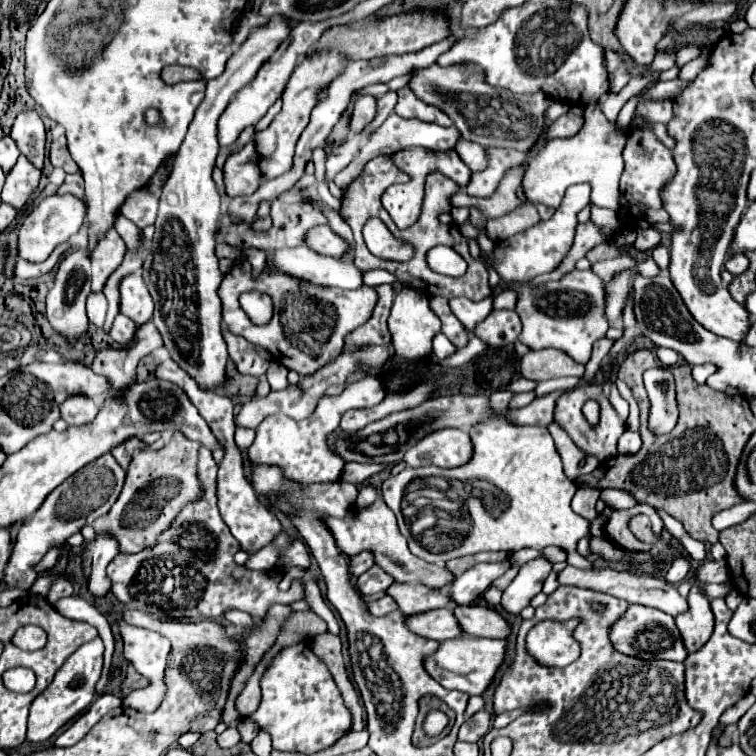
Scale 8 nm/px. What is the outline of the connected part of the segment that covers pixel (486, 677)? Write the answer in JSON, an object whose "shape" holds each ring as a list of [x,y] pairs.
{"shape":[[[464,635],[462,639],[452,639],[446,643],[440,643],[438,651],[432,655],[436,663],[436,679],[444,689],[456,689],[464,691],[468,695],[482,695],[496,671],[500,669],[504,657],[506,657],[506,645],[508,641],[504,639],[482,639],[482,637],[470,637]]]}

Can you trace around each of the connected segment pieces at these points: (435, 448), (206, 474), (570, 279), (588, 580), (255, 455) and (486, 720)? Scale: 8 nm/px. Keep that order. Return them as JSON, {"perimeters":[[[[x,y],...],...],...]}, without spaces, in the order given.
{"perimeters":[[[[434,431],[426,439],[418,441],[406,455],[404,461],[410,467],[436,465],[444,469],[466,465],[472,459],[472,441],[468,431]]],[[[200,447],[198,481],[202,483],[202,497],[194,503],[186,503],[152,547],[134,555],[118,553],[106,567],[106,575],[112,581],[110,591],[120,603],[150,615],[168,615],[174,619],[218,619],[230,609],[240,609],[256,619],[264,619],[270,605],[288,605],[304,597],[302,579],[294,579],[290,591],[278,591],[284,573],[276,567],[254,571],[254,585],[244,585],[248,569],[234,563],[234,553],[240,551],[240,543],[232,537],[216,507],[216,471],[218,465],[212,453]]],[[[572,271],[570,275],[562,277],[560,281],[548,281],[546,285],[540,287],[526,287],[526,285],[518,285],[512,287],[518,289],[518,305],[516,311],[522,319],[524,331],[520,335],[520,341],[526,343],[532,349],[546,349],[546,347],[558,347],[562,351],[566,351],[570,357],[574,357],[574,361],[578,363],[586,363],[590,359],[592,353],[592,345],[596,339],[604,337],[610,323],[604,315],[604,307],[606,307],[606,291],[604,291],[604,283],[602,279],[592,273],[592,271]]],[[[566,567],[564,571],[558,573],[558,581],[560,585],[576,585],[576,587],[594,587],[596,591],[604,591],[610,593],[618,599],[626,599],[628,603],[638,603],[638,605],[646,605],[646,607],[654,607],[660,609],[672,617],[676,617],[678,613],[686,611],[686,599],[676,591],[674,585],[670,585],[664,579],[656,579],[650,575],[634,575],[628,571],[614,571],[614,569],[592,569],[592,571],[584,571],[584,569],[576,569],[576,567]]],[[[366,375],[360,381],[350,383],[340,395],[324,395],[318,401],[318,407],[308,419],[294,421],[286,415],[270,415],[256,427],[256,437],[252,445],[248,447],[246,455],[252,463],[276,463],[284,469],[284,475],[288,479],[294,479],[298,483],[320,483],[320,481],[336,481],[340,479],[344,461],[338,459],[328,449],[328,437],[332,431],[338,429],[340,417],[348,409],[366,409],[374,407],[384,399],[384,387],[380,375]]],[[[478,711],[474,713],[470,719],[466,719],[460,727],[458,739],[460,741],[470,741],[470,743],[478,743],[492,727],[492,715],[488,711]]]]}

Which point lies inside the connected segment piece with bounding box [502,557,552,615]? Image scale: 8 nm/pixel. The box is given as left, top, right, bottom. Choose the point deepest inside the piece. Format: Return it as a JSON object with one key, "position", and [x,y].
{"position":[529,581]}

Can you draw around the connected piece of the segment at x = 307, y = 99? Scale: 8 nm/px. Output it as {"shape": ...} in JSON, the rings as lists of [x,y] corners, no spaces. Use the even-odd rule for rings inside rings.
{"shape":[[[322,53],[322,55],[316,55],[316,57],[306,57],[292,73],[290,81],[286,83],[286,91],[282,93],[282,101],[284,101],[284,107],[282,111],[274,117],[274,121],[270,123],[268,129],[256,133],[256,139],[258,139],[258,147],[262,147],[262,151],[266,151],[266,167],[262,167],[264,171],[264,177],[266,179],[274,179],[282,173],[286,173],[290,167],[292,167],[292,157],[294,157],[294,145],[302,133],[302,129],[306,127],[306,121],[310,119],[310,111],[312,107],[318,103],[316,99],[316,93],[320,87],[328,87],[338,71],[342,71],[342,65],[344,59],[334,55],[334,53]]]}

